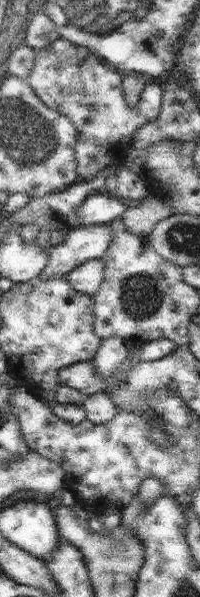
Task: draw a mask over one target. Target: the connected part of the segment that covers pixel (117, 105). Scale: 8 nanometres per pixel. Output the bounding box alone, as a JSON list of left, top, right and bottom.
[26,37,162,179]

